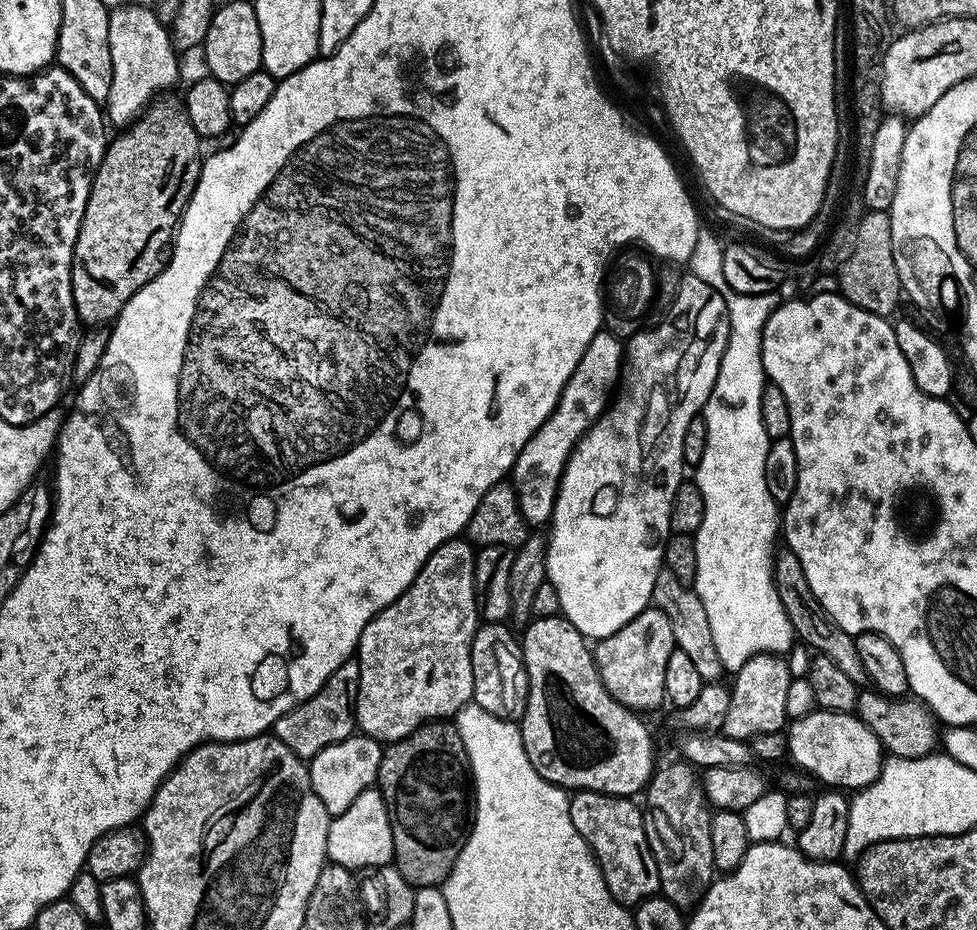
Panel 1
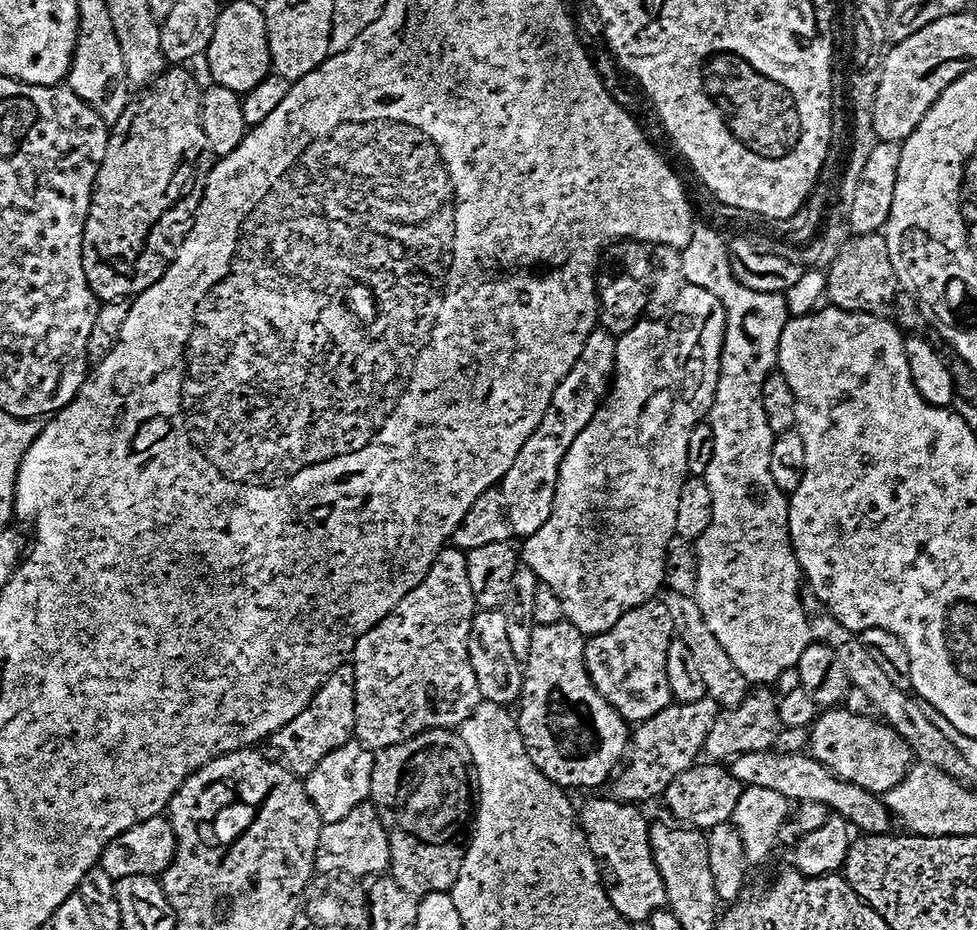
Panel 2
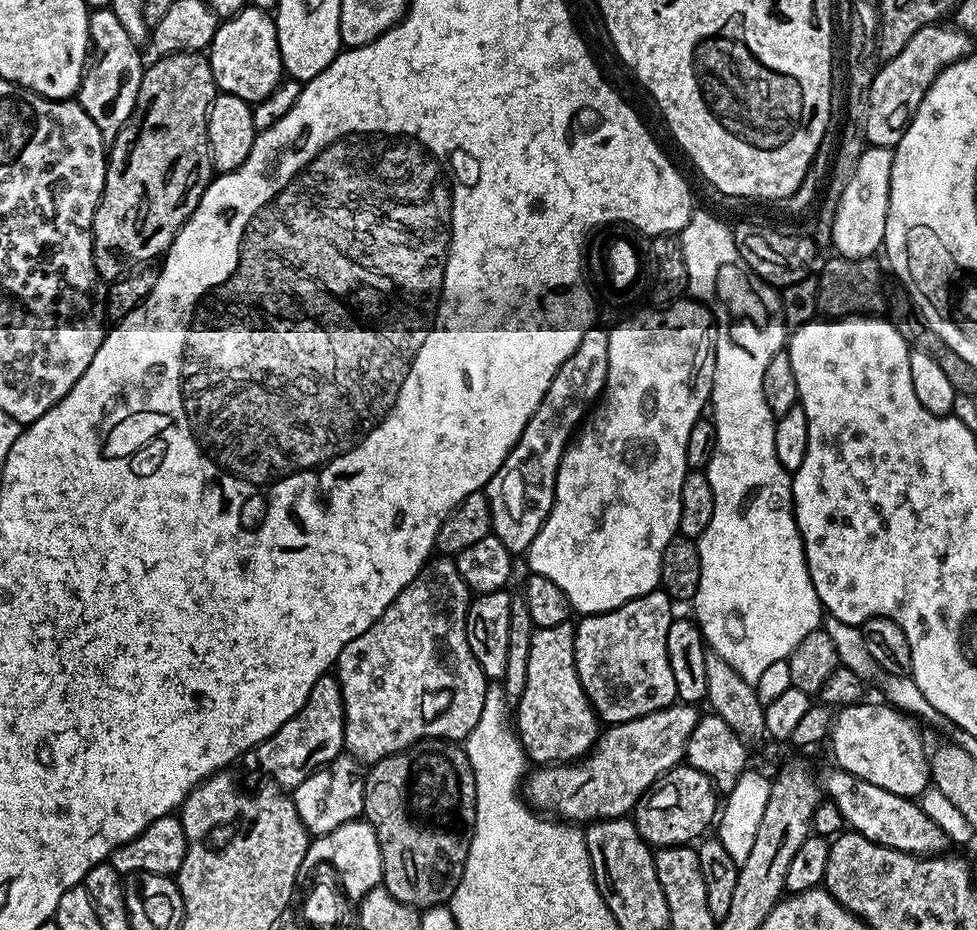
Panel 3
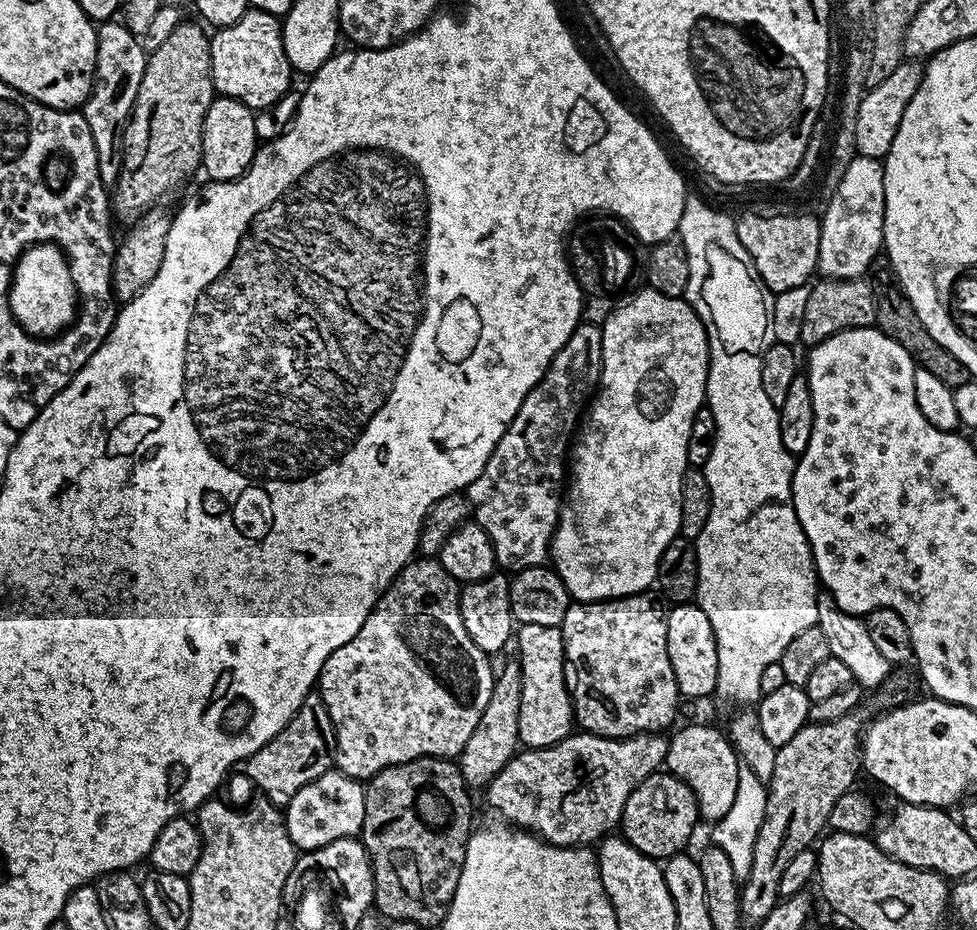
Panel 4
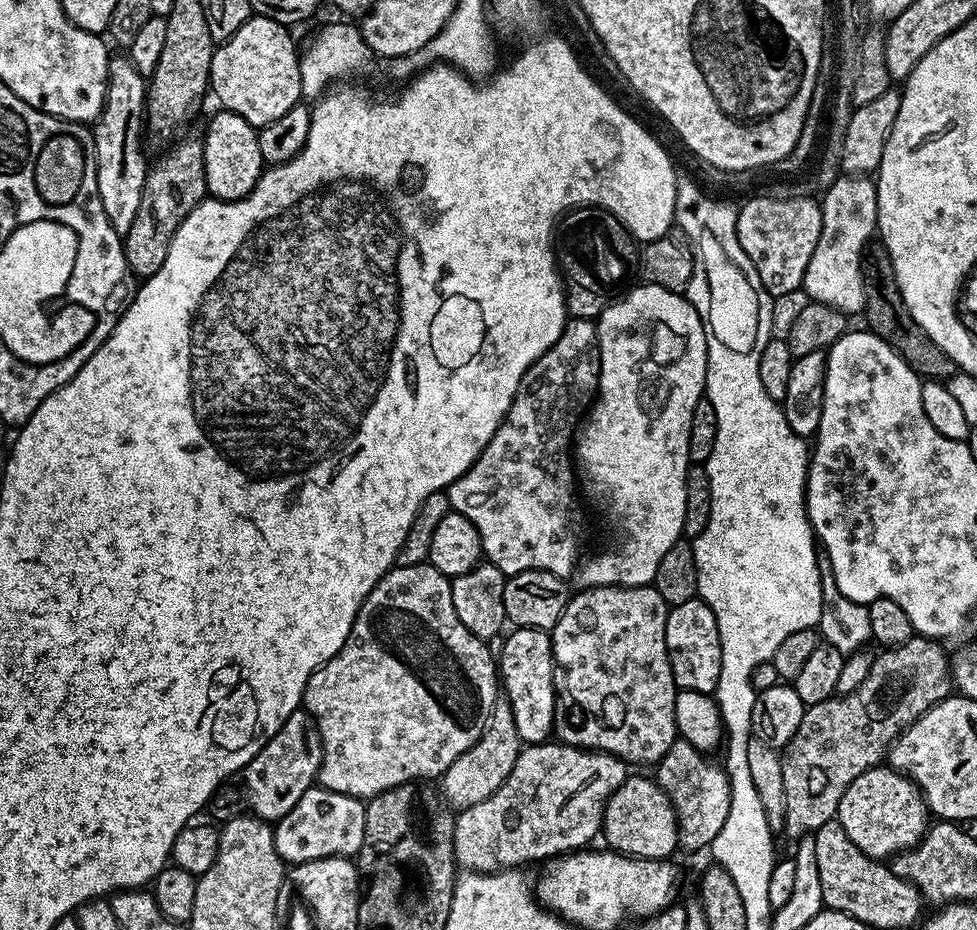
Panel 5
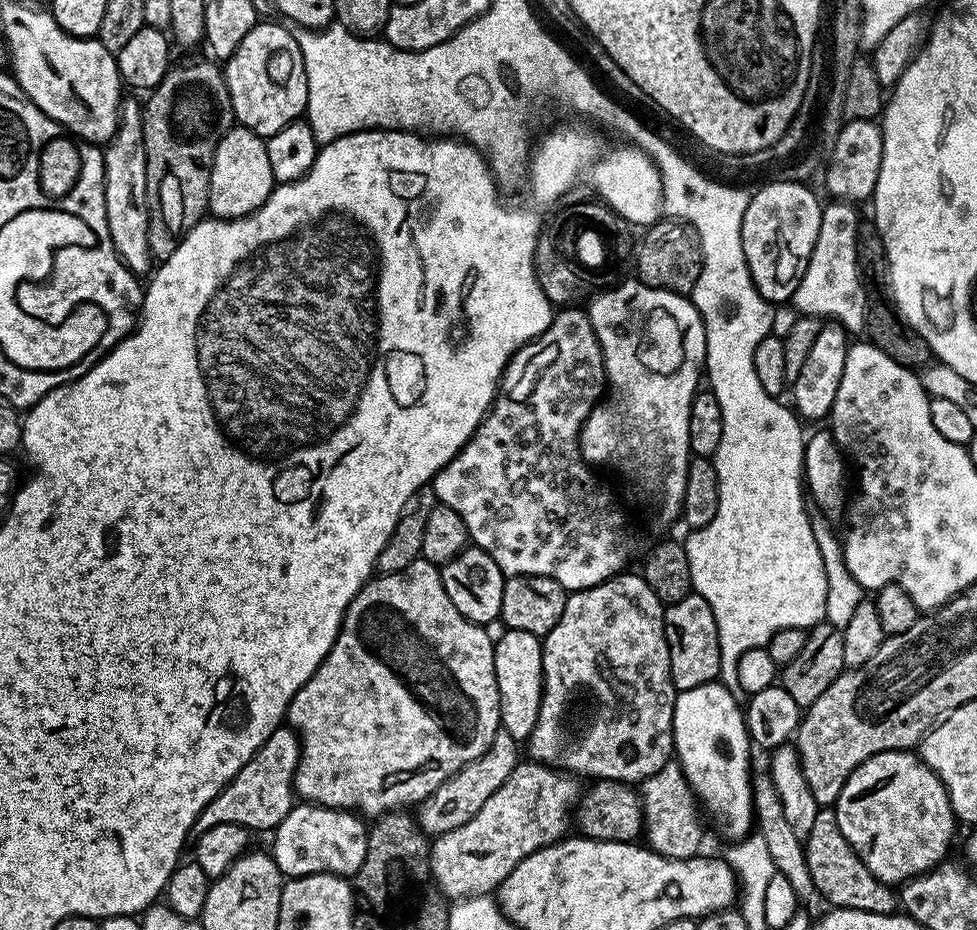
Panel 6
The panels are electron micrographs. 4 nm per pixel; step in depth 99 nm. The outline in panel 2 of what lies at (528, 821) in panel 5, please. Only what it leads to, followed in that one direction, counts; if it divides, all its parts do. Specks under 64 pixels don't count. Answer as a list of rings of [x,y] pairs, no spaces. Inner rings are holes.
[[[706,694],[698,698],[698,702],[668,704],[658,710],[658,714],[639,721],[631,729],[626,759],[618,775],[611,781],[611,799],[623,800],[625,804],[636,804],[640,800],[652,800],[655,796],[656,799],[663,797],[666,786],[670,786],[670,782],[674,782],[674,778],[678,778],[682,770],[697,763],[698,757],[704,751],[706,734],[721,711],[720,705],[715,704]]]

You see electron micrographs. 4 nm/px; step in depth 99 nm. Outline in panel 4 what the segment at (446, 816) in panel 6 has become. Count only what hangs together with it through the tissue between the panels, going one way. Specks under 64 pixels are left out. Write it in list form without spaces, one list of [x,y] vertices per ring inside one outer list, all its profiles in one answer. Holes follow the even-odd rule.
[[[509,658],[503,675],[492,681],[490,702],[486,702],[486,710],[482,710],[482,718],[478,726],[474,726],[474,734],[470,734],[470,742],[460,751],[458,763],[464,783],[469,789],[483,789],[489,780],[494,779],[506,762],[510,762],[518,751],[520,735],[518,734],[518,714],[522,710],[522,670],[520,661]]]

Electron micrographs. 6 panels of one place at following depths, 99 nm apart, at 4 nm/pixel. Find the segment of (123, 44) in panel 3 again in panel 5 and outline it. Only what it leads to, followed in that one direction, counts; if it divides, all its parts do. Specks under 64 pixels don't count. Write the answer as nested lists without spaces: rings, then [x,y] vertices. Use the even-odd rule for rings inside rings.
[[[113,55],[108,61],[108,83],[104,95],[104,109],[94,121],[94,131],[90,136],[90,144],[94,149],[96,177],[98,178],[98,194],[102,198],[102,210],[106,210],[106,218],[110,226],[118,233],[130,230],[134,222],[134,214],[138,214],[138,202],[144,189],[144,180],[148,177],[144,152],[140,149],[140,132],[146,128],[146,78],[138,70],[134,70],[134,62],[127,55]]]

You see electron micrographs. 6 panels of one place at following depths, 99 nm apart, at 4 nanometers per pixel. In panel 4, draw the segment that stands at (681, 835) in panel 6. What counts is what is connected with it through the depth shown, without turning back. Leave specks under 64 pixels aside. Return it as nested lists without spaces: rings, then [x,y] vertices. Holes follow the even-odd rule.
[[[688,724],[685,728],[678,728],[671,733],[673,736],[667,737],[668,753],[663,767],[690,786],[698,802],[701,821],[715,822],[726,818],[734,794],[738,794],[738,770],[742,767],[731,740],[721,729],[719,732],[708,724]]]

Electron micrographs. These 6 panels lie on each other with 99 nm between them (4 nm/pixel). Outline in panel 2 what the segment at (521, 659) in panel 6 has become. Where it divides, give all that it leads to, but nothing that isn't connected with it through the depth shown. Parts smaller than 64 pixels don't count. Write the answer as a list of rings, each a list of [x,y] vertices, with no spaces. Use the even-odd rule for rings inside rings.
[[[566,619],[550,626],[538,624],[534,634],[530,634],[528,659],[522,664],[524,684],[520,687],[518,723],[526,754],[530,754],[530,762],[534,762],[534,766],[538,766],[546,778],[565,790],[596,788],[604,783],[607,785],[618,765],[625,759],[630,739],[629,721],[621,718],[618,710],[614,710],[614,706],[610,706],[610,702],[606,702],[606,698],[602,698],[602,694],[598,694],[590,682],[584,665],[585,639],[585,633],[577,630]]]

